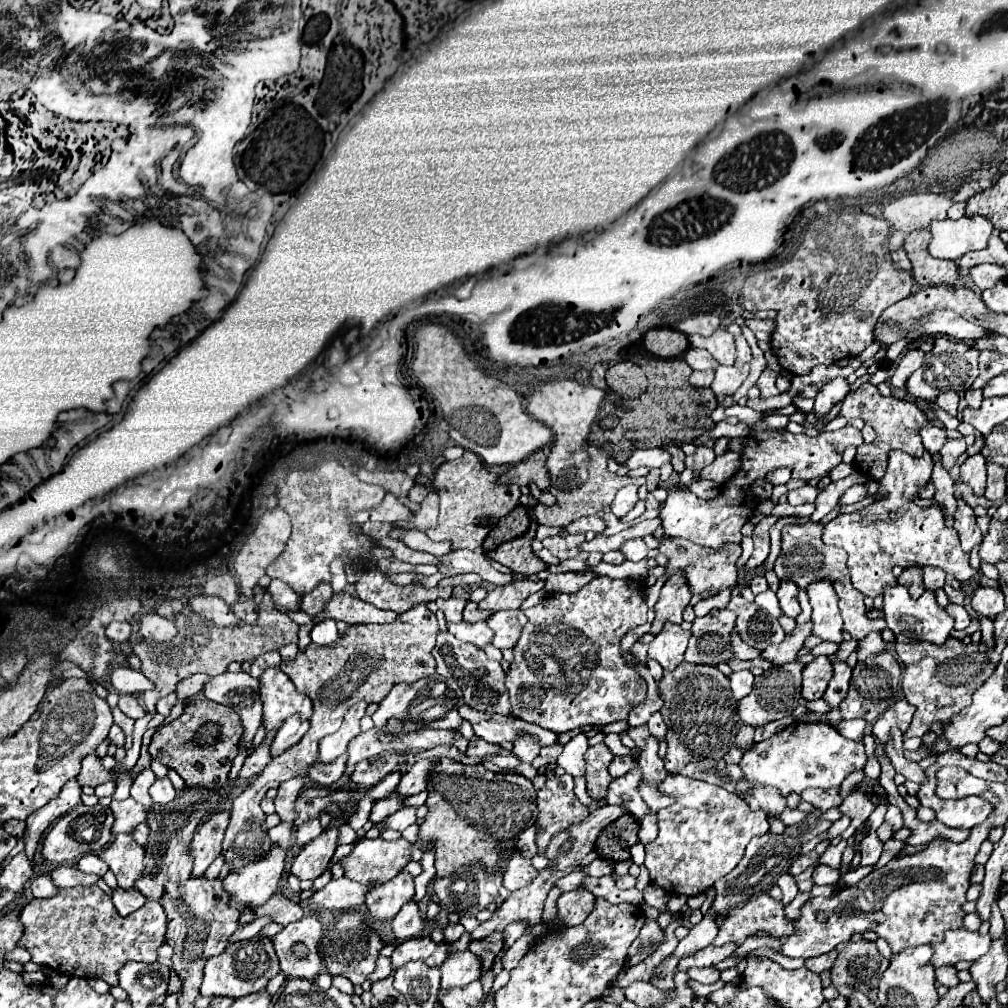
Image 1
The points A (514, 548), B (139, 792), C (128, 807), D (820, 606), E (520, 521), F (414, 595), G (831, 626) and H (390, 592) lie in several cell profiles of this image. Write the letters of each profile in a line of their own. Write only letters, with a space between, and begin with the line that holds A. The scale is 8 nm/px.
A
B
C
D G
E
F H

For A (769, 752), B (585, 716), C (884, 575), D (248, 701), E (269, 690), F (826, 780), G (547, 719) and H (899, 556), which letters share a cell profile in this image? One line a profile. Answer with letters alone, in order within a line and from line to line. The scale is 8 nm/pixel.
A F
B G
C H
D
E

